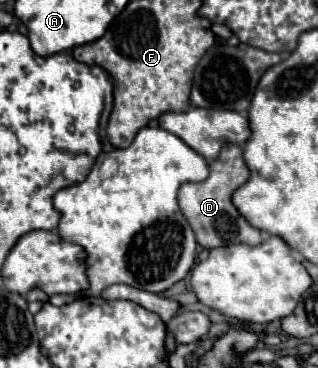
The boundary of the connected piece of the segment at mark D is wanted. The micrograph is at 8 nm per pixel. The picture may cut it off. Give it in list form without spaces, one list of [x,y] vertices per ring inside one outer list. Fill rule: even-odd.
[[[225,144],[221,148],[221,154],[217,160],[211,162],[209,166],[209,178],[197,184],[183,184],[179,188],[179,206],[185,218],[189,220],[197,242],[203,248],[217,248],[217,246],[227,246],[227,244],[249,244],[257,246],[261,244],[261,232],[253,228],[233,206],[231,196],[233,192],[243,186],[249,180],[249,168],[243,162],[243,150],[237,144]]]

